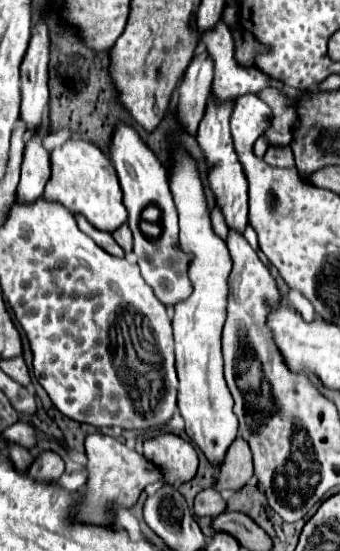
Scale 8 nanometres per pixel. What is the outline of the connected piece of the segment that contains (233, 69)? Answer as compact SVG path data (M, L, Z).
M220 21L212 31L208 31L202 37L202 43L206 45L206 51L210 55L210 59L214 61L214 83L212 83L212 97L216 99L216 103L226 103L226 101L234 101L246 93L258 93L266 87L278 87L282 89L284 85L278 83L276 79L272 79L270 75L266 75L264 71L258 71L254 67L242 67L236 57L234 57L234 37L230 33L230 29Z

